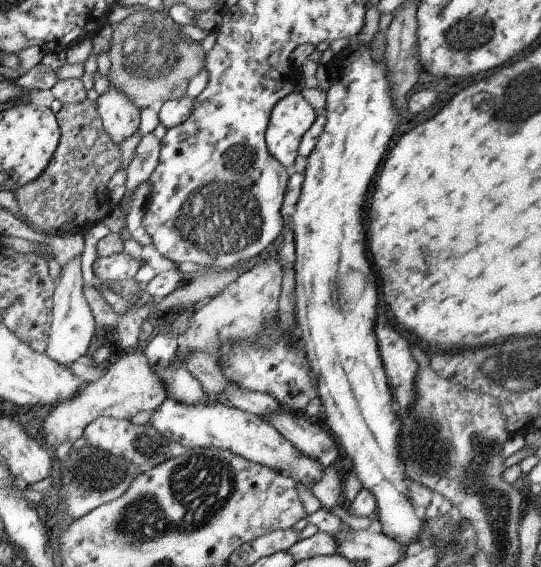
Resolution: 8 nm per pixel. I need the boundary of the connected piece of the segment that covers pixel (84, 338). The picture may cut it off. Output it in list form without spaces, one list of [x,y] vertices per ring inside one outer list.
[[[76,255],[61,266],[59,280],[53,289],[52,315],[44,351],[52,361],[66,365],[72,361],[84,360],[90,337],[97,332],[90,305],[85,300],[84,294],[80,276],[80,255]]]

